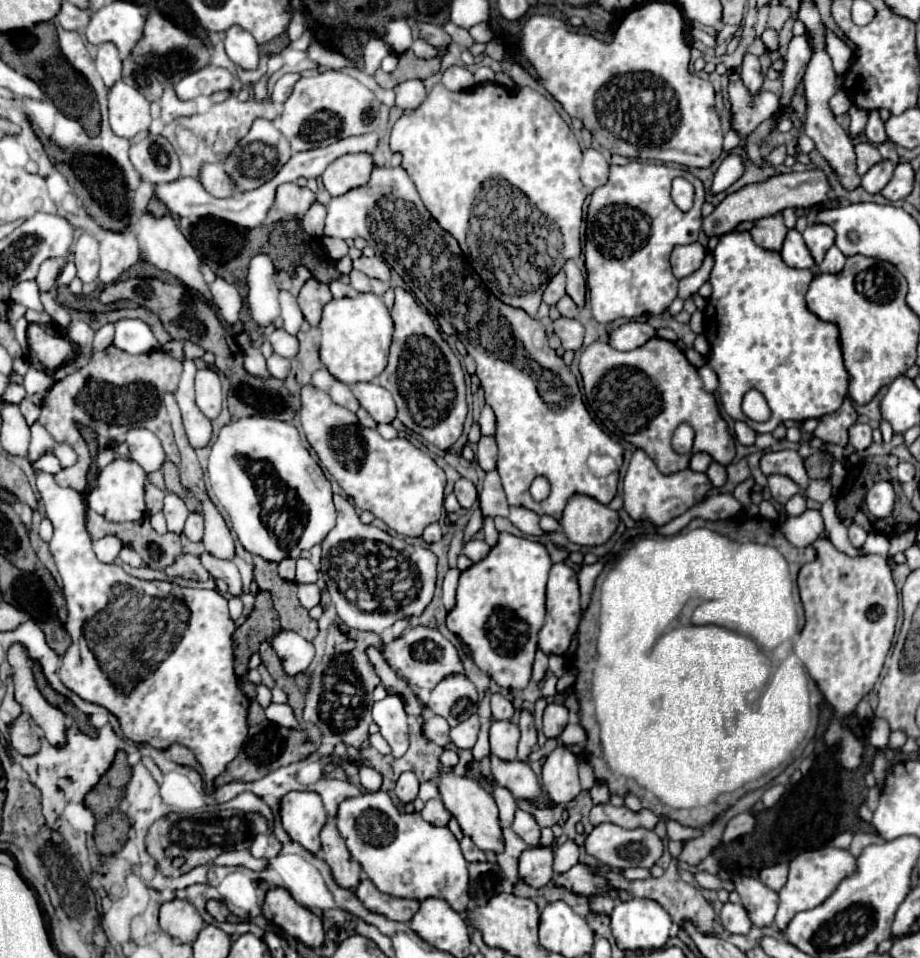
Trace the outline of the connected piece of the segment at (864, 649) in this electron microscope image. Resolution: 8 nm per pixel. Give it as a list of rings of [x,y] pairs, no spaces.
[[[818,539],[814,549],[816,559],[802,565],[798,573],[806,625],[794,647],[796,657],[804,663],[808,675],[816,681],[826,703],[834,711],[824,733],[824,743],[828,747],[838,745],[840,765],[854,771],[862,765],[864,741],[842,721],[856,711],[856,705],[872,691],[880,677],[896,629],[898,591],[886,557],[848,557],[836,551],[828,539]]]

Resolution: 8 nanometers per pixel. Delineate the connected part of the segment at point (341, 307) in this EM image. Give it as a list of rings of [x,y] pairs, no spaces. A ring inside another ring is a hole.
[[[360,293],[354,299],[332,299],[320,321],[320,359],[326,369],[342,383],[354,385],[374,381],[386,367],[394,323],[382,299],[374,293]]]

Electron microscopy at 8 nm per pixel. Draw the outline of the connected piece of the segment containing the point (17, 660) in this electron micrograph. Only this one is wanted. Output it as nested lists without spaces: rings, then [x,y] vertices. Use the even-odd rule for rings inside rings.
[[[10,645],[8,649],[8,663],[14,669],[14,687],[16,687],[16,701],[22,705],[24,711],[36,721],[42,729],[44,737],[52,745],[64,743],[64,713],[58,707],[52,707],[38,691],[34,675],[32,675],[32,659],[26,653],[24,645]]]

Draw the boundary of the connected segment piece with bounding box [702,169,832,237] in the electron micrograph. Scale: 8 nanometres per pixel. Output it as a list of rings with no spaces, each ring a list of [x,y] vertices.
[[[810,169],[804,173],[784,173],[784,175],[774,175],[762,183],[752,183],[746,185],[744,189],[728,195],[708,217],[704,217],[702,229],[708,237],[714,235],[724,235],[730,233],[738,223],[742,221],[758,221],[762,217],[770,217],[774,213],[780,213],[788,207],[812,207],[822,201],[826,201],[832,193],[832,187],[828,183],[828,177],[820,169]]]

